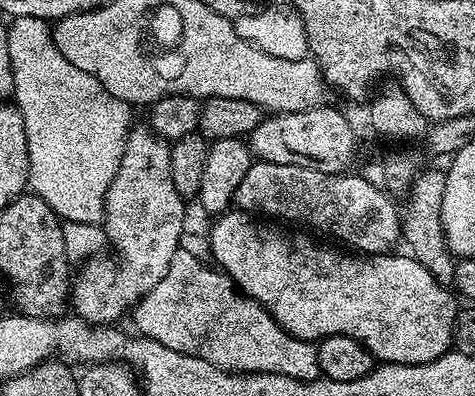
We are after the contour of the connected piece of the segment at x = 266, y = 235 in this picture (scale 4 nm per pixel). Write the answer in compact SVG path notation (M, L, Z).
M231 209L217 216L213 220L214 228L208 231L210 254L213 262L230 276L235 287L273 315L288 334L311 341L327 335L347 335L359 339L374 354L375 360L400 365L431 363L451 350L459 300L447 284L436 281L436 277L432 277L432 273L428 273L413 255L347 253L337 246L321 247L316 240L309 239L314 238L309 234L293 235L290 231L281 231L278 228L281 226L262 222L266 221L259 221L241 209Z

